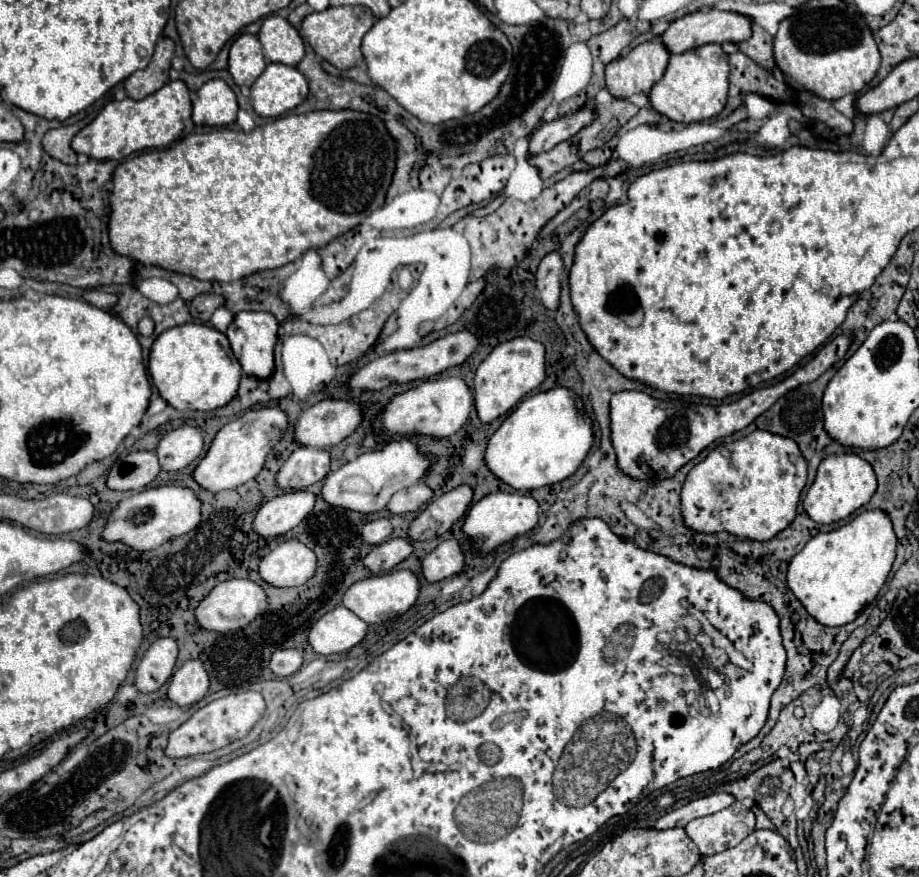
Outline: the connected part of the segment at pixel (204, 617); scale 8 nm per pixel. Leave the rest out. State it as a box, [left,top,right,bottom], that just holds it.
[196,580,268,632]

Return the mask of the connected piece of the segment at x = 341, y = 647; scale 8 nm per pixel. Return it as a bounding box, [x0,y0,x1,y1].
[308,606,366,654]

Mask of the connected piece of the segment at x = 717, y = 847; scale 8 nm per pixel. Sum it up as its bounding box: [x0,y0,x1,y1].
[684,802,754,854]

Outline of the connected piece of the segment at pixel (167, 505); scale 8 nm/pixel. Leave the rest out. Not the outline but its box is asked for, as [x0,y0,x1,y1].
[104,486,202,550]

